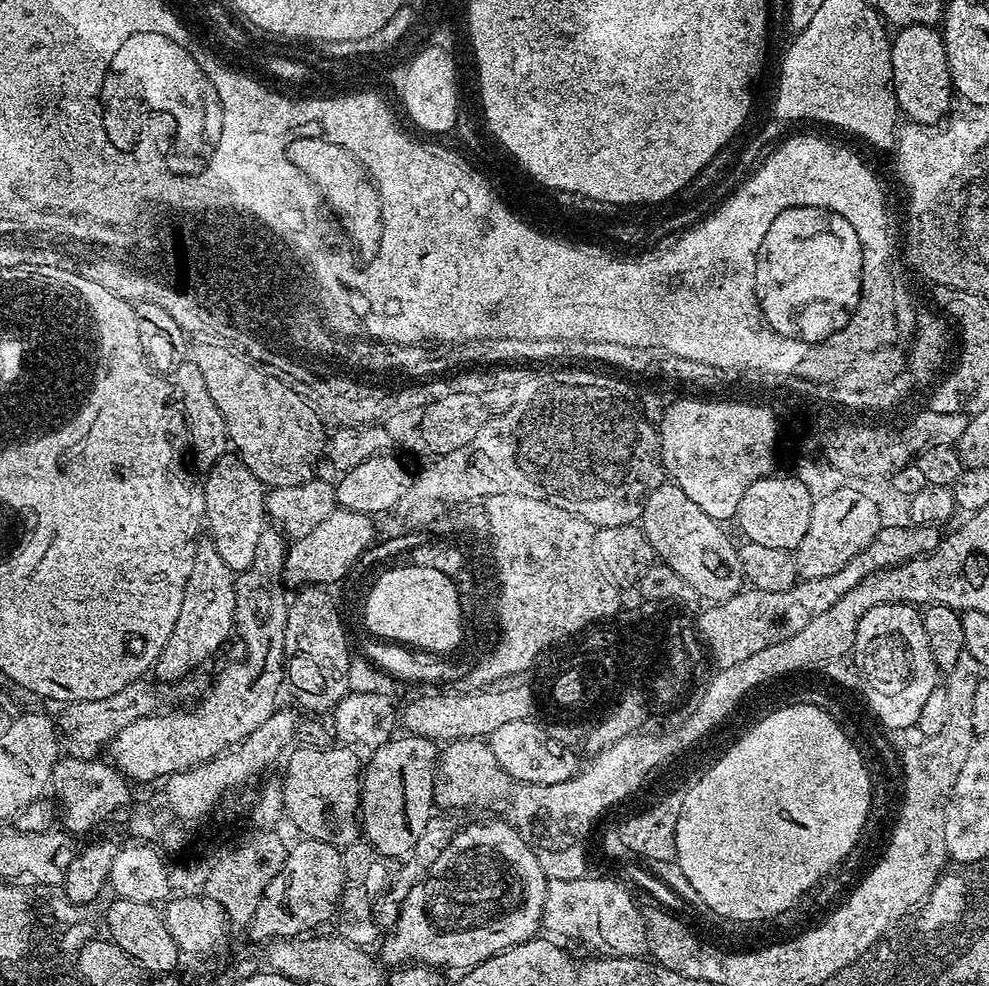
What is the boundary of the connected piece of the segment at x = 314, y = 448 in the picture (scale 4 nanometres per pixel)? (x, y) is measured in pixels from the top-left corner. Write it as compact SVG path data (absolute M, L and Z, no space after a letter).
M217 342L209 343L200 344L197 348L195 345L194 359L198 370L202 370L206 386L210 390L210 398L214 398L214 406L222 410L231 447L236 447L235 455L269 489L298 486L313 479L315 472L312 471L315 470L320 456L322 460L326 452L325 425L320 424L302 397L284 386L277 378L263 373L247 360L238 358L226 346Z

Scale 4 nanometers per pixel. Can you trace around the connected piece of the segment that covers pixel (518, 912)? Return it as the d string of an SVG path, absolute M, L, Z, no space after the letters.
M492 820L489 824L472 824L469 828L462 829L461 832L459 829L446 846L446 850L442 850L442 858L438 858L438 862L434 862L434 866L428 875L410 890L410 894L400 911L400 918L396 927L387 933L388 941L384 944L383 963L388 966L389 964L404 966L409 962L419 962L421 965L429 965L437 970L444 970L444 967L467 970L473 968L475 964L486 962L490 957L497 956L508 948L513 948L522 942L533 939L539 933L536 931L541 931L542 928L548 881L548 877L544 874L544 867L538 862L536 852L528 845L526 836L520 832L519 827L512 825L511 828L510 825L503 824L500 820Z

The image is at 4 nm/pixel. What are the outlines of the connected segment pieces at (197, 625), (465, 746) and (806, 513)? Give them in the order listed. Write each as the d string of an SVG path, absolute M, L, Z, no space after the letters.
M200 542L196 545L196 553L192 559L192 569L186 582L186 594L182 594L182 611L178 613L178 622L174 622L174 634L166 638L166 646L162 646L162 654L154 665L155 679L183 681L185 676L191 676L208 658L233 635L236 623L236 576L218 558L216 547L211 542Z
M484 738L454 740L443 745L436 765L436 781L432 787L435 803L444 808L484 808L495 800L512 796L514 781L498 764L489 741Z
M790 474L790 476L776 475L761 476L746 490L746 494L742 494L738 521L740 520L740 528L744 531L743 539L745 541L758 546L770 546L774 550L792 552L798 548L802 538L805 537L806 532L809 530L811 506L814 497L796 474Z

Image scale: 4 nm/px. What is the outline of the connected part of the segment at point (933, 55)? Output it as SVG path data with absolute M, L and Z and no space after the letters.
M905 24L897 32L900 33L891 37L890 62L893 93L899 111L905 117L908 115L907 119L911 123L939 125L949 115L947 112L954 101L944 37L931 24Z

